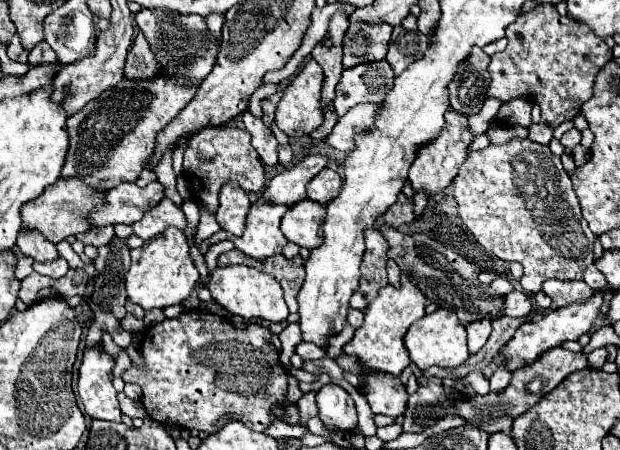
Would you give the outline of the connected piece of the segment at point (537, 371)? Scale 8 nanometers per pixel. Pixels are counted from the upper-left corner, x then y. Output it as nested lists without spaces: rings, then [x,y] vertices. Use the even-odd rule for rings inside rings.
[[[551,348],[547,352],[543,352],[535,362],[519,368],[513,372],[513,378],[509,382],[509,386],[501,392],[489,392],[485,396],[481,394],[471,394],[465,396],[459,392],[449,394],[451,396],[451,408],[455,412],[455,416],[461,416],[463,420],[467,420],[469,424],[477,426],[479,430],[493,434],[493,432],[511,432],[511,424],[517,416],[525,414],[527,410],[531,410],[545,394],[549,394],[555,386],[559,386],[563,382],[563,378],[567,378],[571,372],[575,370],[583,370],[587,368],[587,354],[585,352],[571,352],[565,348]]]

